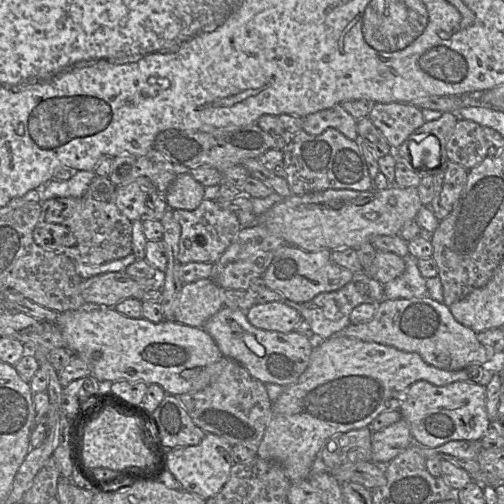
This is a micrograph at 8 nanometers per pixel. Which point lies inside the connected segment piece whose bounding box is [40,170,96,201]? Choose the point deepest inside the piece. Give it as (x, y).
(77, 185)

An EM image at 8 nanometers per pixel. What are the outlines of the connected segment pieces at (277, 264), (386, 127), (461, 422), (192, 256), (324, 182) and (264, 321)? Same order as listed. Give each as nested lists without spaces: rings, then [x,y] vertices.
[[[283,245],[275,253],[262,278],[267,288],[281,293],[291,301],[303,303],[320,293],[339,290],[352,280],[353,275],[349,269],[333,262],[330,250],[308,252],[293,245]]]
[[[411,103],[372,104],[368,118],[394,149],[426,122],[421,109]]]
[[[418,380],[402,395],[399,411],[409,425],[413,443],[425,447],[437,447],[454,440],[480,441],[491,425],[485,386],[467,381],[436,386]]]
[[[203,199],[194,210],[173,210],[181,226],[178,260],[180,264],[204,262],[215,264],[242,228],[236,213],[221,207],[216,200]]]
[[[328,128],[319,135],[310,135],[302,129],[288,136],[288,144],[282,151],[283,160],[276,172],[287,181],[293,195],[327,189],[370,191],[373,188],[373,179],[359,144],[335,128]]]
[[[281,302],[254,304],[246,310],[248,321],[256,328],[292,332],[304,320],[300,313]]]

